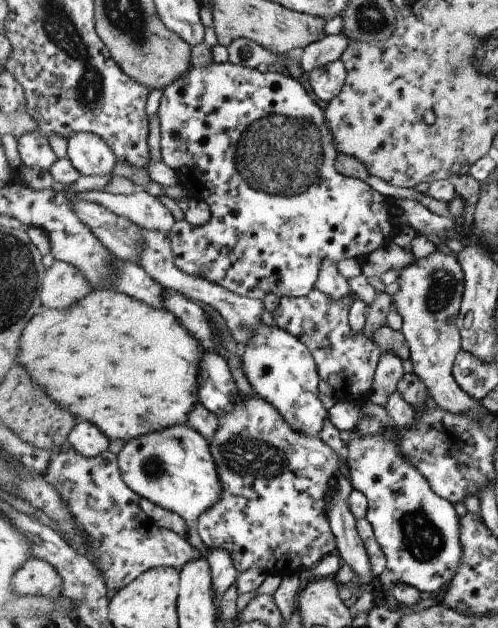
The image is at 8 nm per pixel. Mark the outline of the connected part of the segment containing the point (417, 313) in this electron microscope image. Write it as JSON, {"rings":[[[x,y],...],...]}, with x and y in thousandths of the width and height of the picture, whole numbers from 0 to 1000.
{"rings":[[[880,396],[811,428],[801,451],[803,463],[791,470],[789,484],[813,511],[807,527],[821,545],[833,594],[890,651],[936,661],[946,653],[966,653],[968,640],[950,635],[914,599],[916,578],[930,559],[922,508],[938,463],[934,428],[920,406],[898,406]]]}

